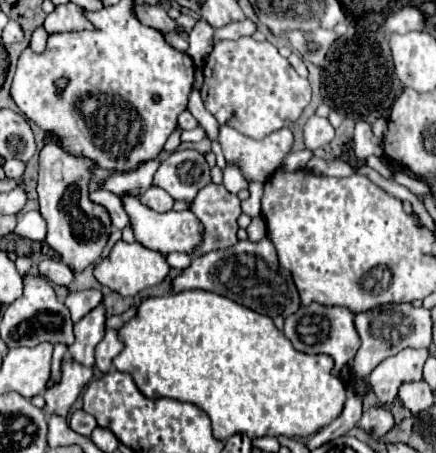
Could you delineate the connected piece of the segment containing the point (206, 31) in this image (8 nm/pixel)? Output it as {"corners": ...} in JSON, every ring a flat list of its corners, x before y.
{"corners":[[202,19,194,25,194,29,188,35,190,47,188,47,186,53,194,59,194,63,198,67,204,65,204,59,212,51,212,37,214,37,214,29,206,21,202,21]]}

